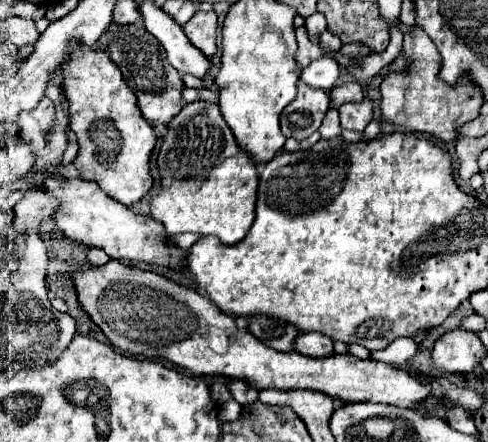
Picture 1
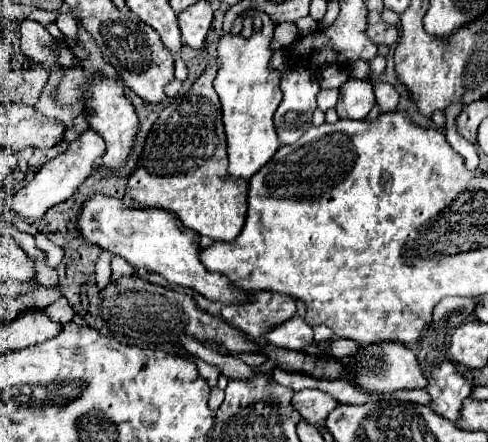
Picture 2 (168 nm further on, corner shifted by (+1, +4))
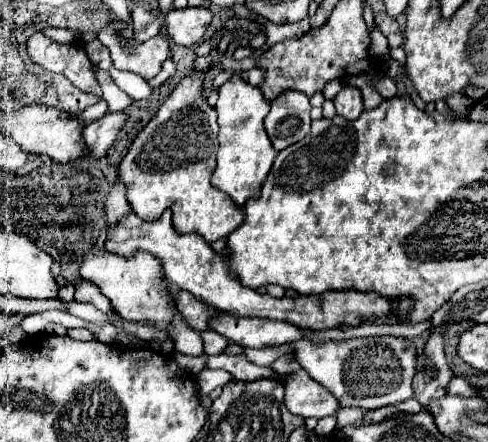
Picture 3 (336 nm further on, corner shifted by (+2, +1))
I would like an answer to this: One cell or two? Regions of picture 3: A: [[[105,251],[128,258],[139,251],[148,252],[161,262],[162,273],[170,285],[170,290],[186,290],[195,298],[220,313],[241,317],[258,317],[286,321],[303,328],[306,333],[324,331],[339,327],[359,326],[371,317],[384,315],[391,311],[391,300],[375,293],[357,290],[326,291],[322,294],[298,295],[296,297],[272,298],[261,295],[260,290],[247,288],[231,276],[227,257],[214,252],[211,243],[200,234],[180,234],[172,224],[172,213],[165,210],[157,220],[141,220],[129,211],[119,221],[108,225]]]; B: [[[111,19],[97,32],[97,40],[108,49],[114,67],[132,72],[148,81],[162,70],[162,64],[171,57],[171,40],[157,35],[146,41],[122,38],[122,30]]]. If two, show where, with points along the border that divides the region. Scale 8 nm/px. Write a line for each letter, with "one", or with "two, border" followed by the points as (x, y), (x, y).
A: one
B: one

